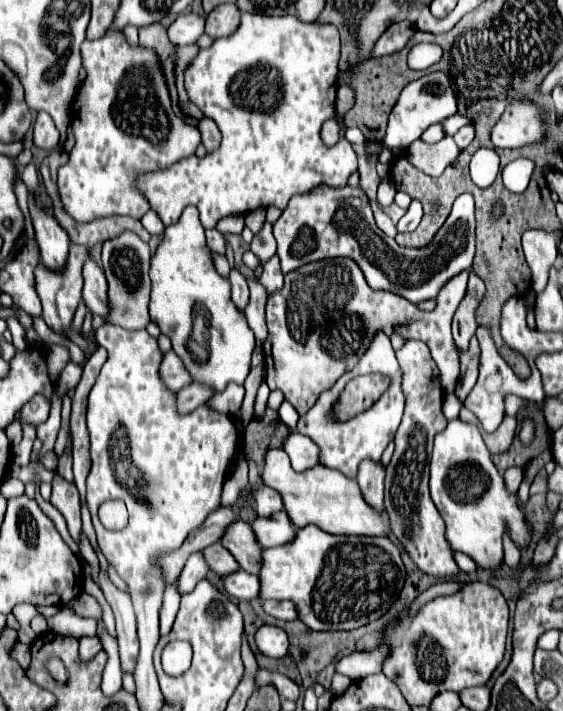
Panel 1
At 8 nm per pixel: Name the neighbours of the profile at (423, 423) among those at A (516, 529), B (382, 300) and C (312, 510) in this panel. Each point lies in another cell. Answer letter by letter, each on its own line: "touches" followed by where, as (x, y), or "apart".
A: touches (444, 523)
B: touches (432, 359)
C: touches (388, 519)

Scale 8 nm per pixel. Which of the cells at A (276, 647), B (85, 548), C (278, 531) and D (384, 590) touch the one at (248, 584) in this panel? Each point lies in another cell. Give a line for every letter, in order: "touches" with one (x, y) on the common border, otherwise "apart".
A: apart
B: apart
C: apart
D: touches (260, 587)

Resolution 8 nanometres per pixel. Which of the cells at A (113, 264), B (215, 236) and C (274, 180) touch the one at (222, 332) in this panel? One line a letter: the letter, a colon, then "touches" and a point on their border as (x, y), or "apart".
A: touches (150, 289)
B: touches (206, 241)
C: touches (182, 212)

